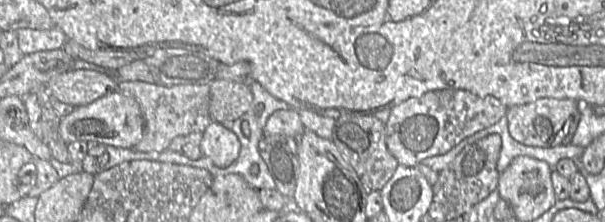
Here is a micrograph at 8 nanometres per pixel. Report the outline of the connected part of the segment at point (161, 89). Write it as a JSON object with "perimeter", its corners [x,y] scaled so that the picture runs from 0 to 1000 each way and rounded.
{"perimeter":[[[197,365],[197,410],[228,459],[238,536],[235,626],[217,667],[225,680],[276,676],[291,613],[307,613],[319,595],[336,599],[350,550],[345,514],[345,378],[271,387],[233,365]]]}

